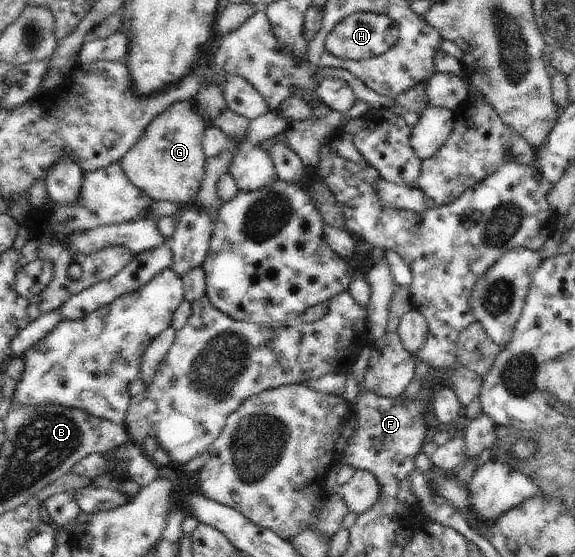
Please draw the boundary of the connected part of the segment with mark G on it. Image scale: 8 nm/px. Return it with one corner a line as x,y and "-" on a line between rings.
193,101
172,104
144,130
140,140
128,150
119,163
133,186
154,201
170,201
189,205
200,191
206,158
202,149
204,132
209,122

